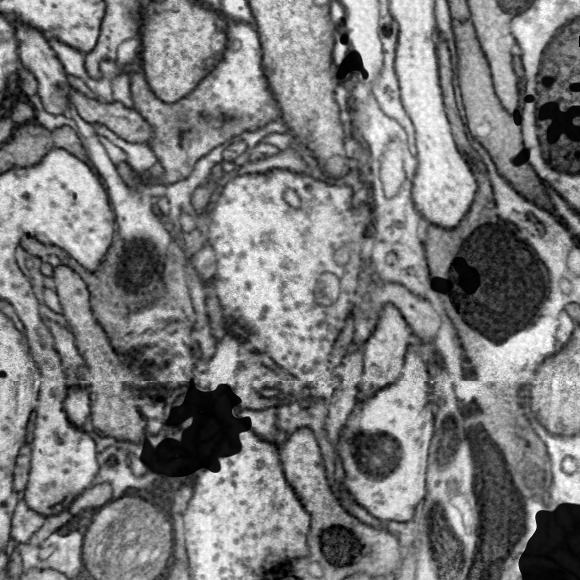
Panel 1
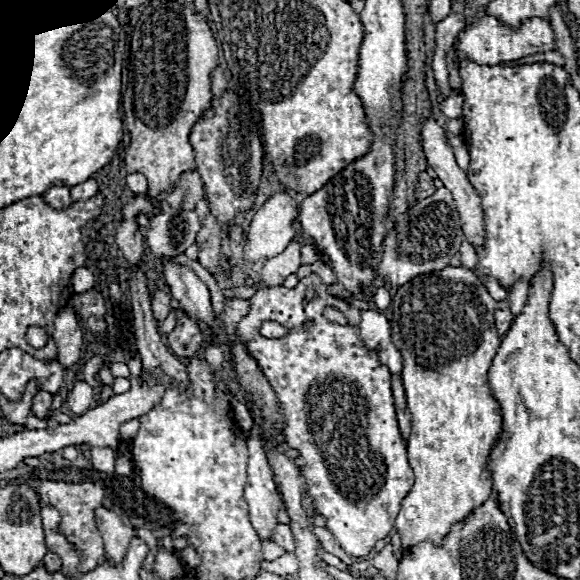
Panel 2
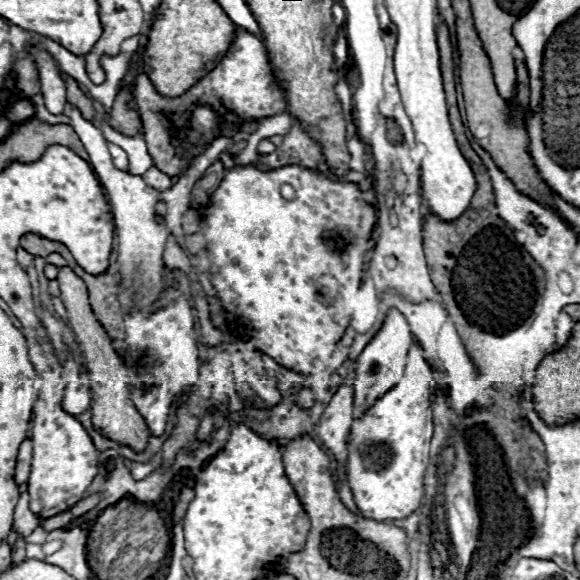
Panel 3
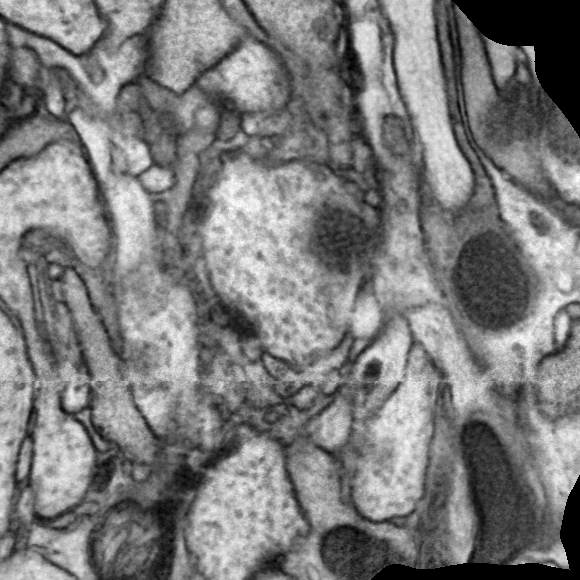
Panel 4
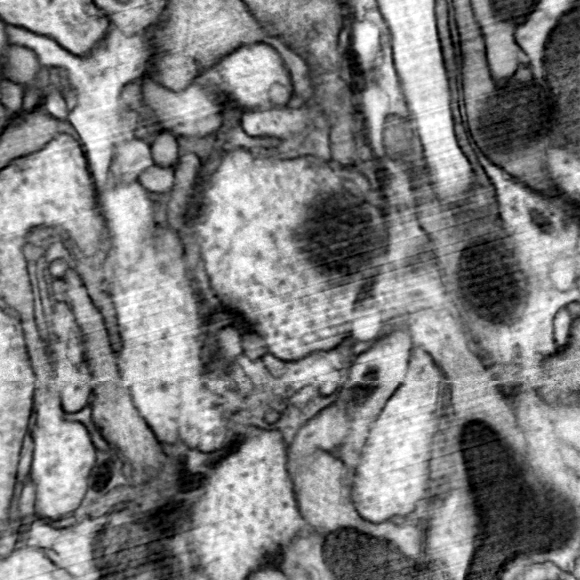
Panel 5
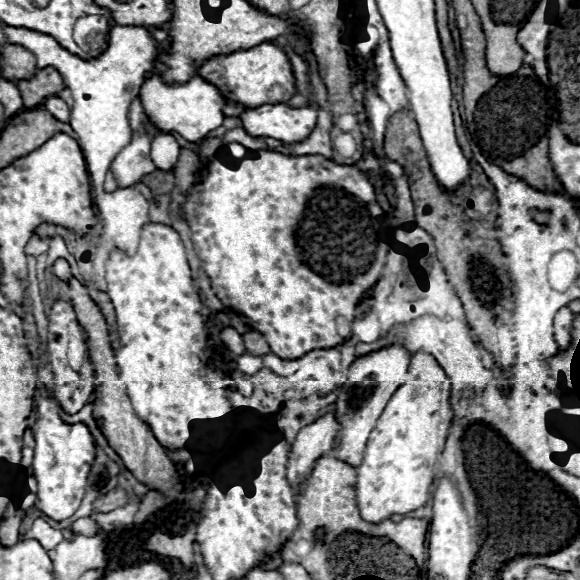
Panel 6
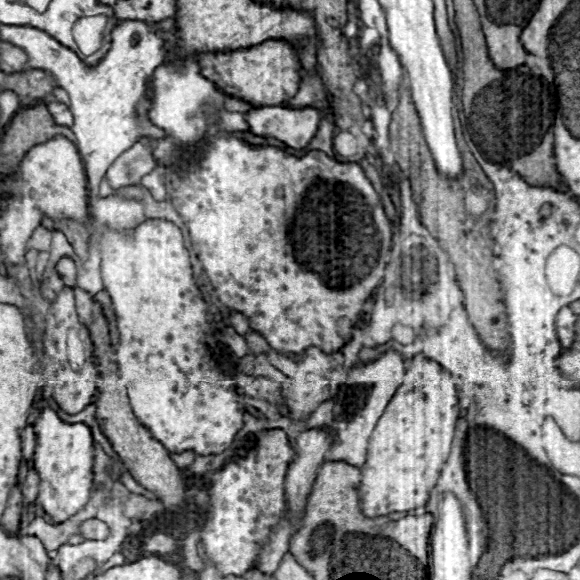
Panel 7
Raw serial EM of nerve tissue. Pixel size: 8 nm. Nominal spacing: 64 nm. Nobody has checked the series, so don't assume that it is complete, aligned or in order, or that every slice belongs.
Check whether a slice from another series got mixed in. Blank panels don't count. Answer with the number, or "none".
2

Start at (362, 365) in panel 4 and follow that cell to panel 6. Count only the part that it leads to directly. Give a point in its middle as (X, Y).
(371, 381)

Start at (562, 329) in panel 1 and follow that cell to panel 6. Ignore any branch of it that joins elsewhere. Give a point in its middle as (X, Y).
(563, 323)

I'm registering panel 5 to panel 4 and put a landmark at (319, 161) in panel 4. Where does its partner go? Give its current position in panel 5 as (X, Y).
(319, 161)

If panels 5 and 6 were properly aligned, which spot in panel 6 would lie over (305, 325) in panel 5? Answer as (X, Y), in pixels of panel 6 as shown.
(305, 325)

